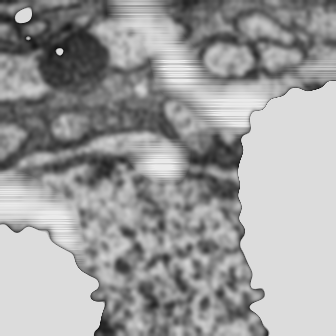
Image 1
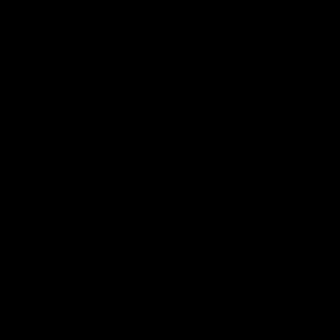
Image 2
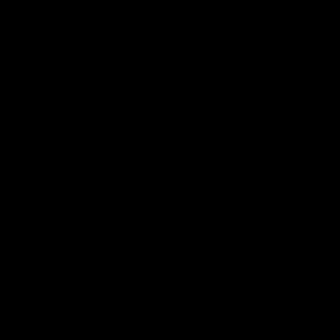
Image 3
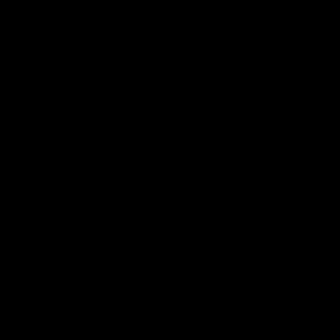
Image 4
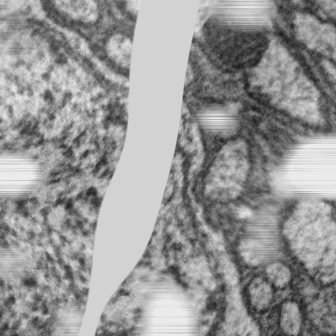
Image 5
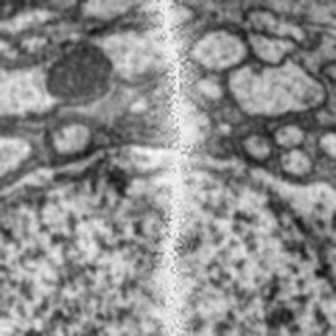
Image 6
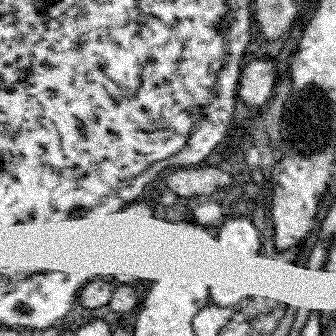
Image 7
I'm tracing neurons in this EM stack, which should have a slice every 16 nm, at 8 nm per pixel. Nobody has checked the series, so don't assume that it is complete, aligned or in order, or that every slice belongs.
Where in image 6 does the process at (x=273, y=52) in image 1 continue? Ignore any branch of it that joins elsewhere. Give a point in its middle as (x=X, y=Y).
(x=272, y=50)

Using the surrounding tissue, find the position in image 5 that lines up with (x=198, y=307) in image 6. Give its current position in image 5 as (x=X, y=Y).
(x=39, y=270)

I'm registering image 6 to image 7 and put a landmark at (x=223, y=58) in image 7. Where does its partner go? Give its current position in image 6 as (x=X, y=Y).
(x=63, y=180)

